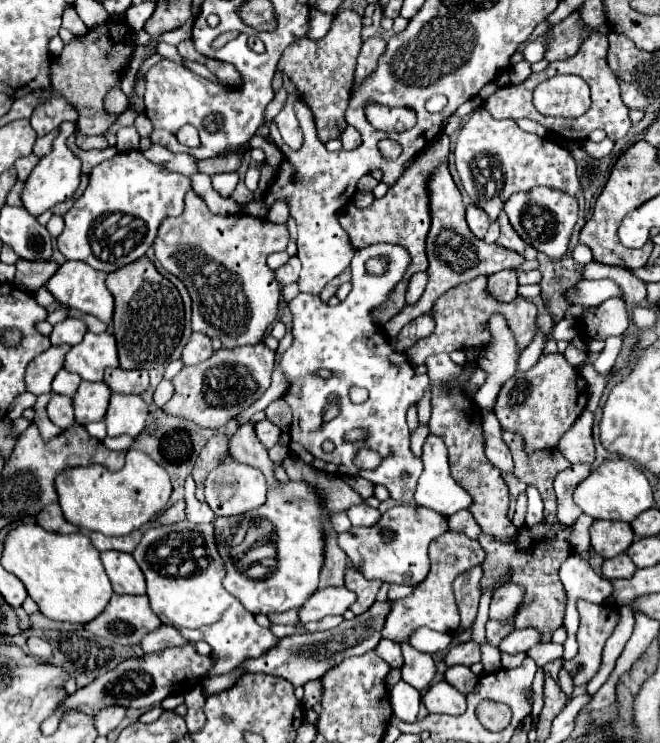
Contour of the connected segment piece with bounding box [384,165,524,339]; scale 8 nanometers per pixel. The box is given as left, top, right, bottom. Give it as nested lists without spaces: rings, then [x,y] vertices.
[[[440,165],[432,173],[428,189],[430,189],[430,211],[432,211],[432,227],[430,227],[428,241],[426,241],[426,253],[428,253],[428,261],[430,261],[428,287],[426,287],[426,291],[424,291],[424,295],[420,297],[418,303],[406,305],[392,321],[388,321],[384,325],[384,329],[388,329],[390,339],[398,337],[400,329],[406,323],[410,323],[412,319],[416,319],[422,313],[428,313],[434,307],[434,301],[442,293],[446,293],[450,287],[462,285],[462,283],[472,281],[472,279],[476,279],[480,275],[490,277],[490,275],[494,275],[494,273],[498,273],[502,269],[512,269],[512,267],[518,267],[520,263],[524,263],[522,255],[518,255],[514,251],[508,251],[508,249],[502,249],[496,243],[490,245],[490,243],[474,237],[474,233],[466,225],[462,195],[460,195],[458,187],[452,181],[448,165]]]

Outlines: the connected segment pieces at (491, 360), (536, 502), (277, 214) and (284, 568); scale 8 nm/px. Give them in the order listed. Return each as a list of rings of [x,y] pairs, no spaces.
[[[502,315],[490,317],[490,331],[492,331],[492,343],[488,349],[484,349],[478,357],[480,369],[488,373],[486,383],[476,393],[476,405],[482,411],[492,411],[496,395],[506,379],[510,379],[516,373],[516,363],[520,357],[520,349],[514,343],[514,337],[506,325],[506,319]]]
[[[528,487],[526,489],[528,493],[528,513],[526,513],[526,523],[524,525],[538,525],[538,521],[542,521],[542,499],[540,499],[540,493],[534,489],[534,487]]]
[[[278,201],[270,213],[268,213],[268,220],[274,223],[285,224],[290,217],[290,210],[287,203],[284,201]]]
[[[288,481],[280,483],[280,487],[268,489],[266,503],[252,511],[252,515],[266,519],[266,543],[274,543],[274,557],[262,557],[258,561],[248,563],[244,551],[236,557],[232,543],[234,527],[240,523],[240,517],[216,517],[216,543],[220,555],[226,561],[226,579],[224,589],[236,595],[242,605],[258,615],[258,613],[280,613],[294,607],[304,605],[304,601],[318,589],[318,575],[322,567],[322,553],[324,553],[324,533],[322,533],[322,519],[330,519],[320,507],[318,493],[306,485],[304,481]]]

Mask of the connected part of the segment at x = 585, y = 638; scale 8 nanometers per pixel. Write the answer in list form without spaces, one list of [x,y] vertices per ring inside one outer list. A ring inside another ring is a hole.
[[[578,601],[576,609],[580,613],[580,629],[576,633],[578,655],[572,661],[564,661],[564,669],[576,685],[586,685],[596,675],[604,643],[618,625],[618,609],[594,605],[590,601]]]

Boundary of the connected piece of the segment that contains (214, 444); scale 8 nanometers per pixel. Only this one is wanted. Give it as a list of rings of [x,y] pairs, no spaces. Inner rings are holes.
[[[222,433],[222,435],[214,435],[214,437],[206,443],[206,447],[202,449],[202,453],[200,453],[200,457],[198,457],[196,465],[194,465],[192,477],[194,477],[194,481],[196,481],[196,497],[198,497],[200,501],[204,501],[204,481],[206,481],[206,475],[208,475],[214,467],[222,465],[224,459],[230,455],[230,451],[228,451],[228,441],[230,441],[230,437],[224,435],[224,433]]]

